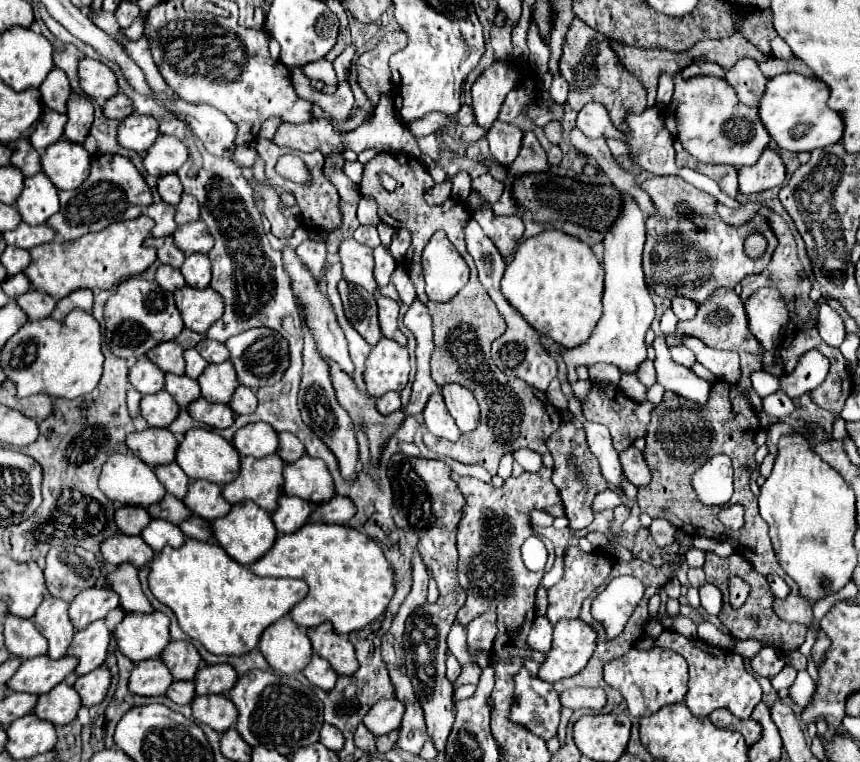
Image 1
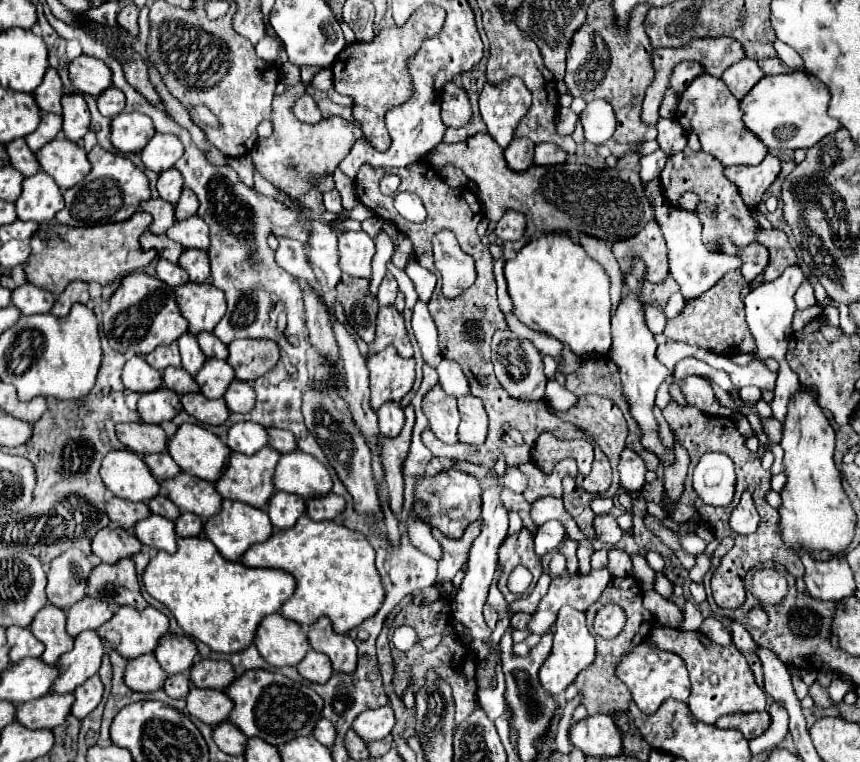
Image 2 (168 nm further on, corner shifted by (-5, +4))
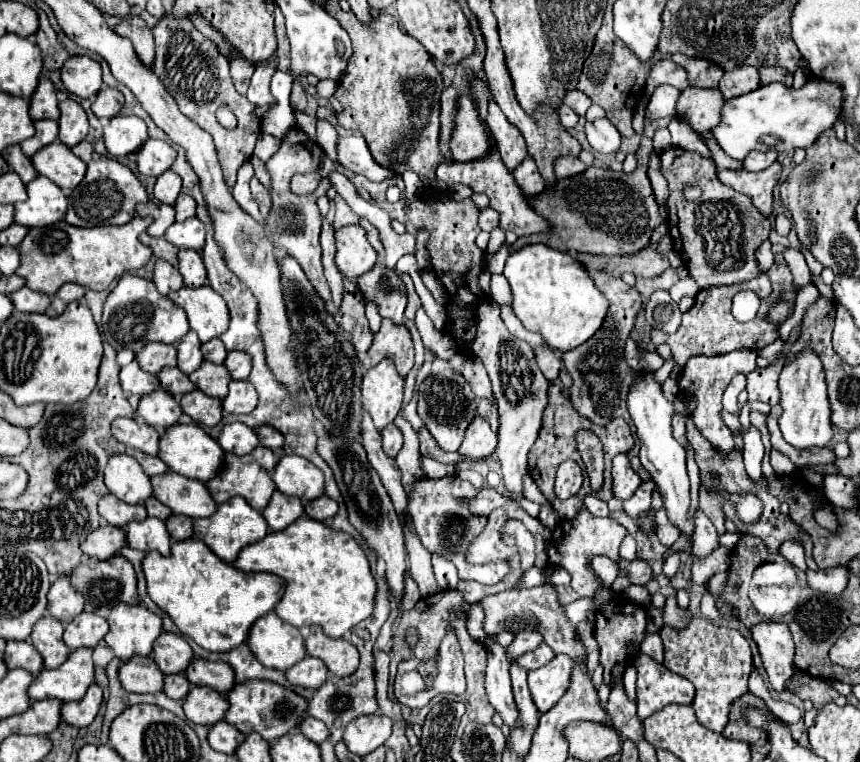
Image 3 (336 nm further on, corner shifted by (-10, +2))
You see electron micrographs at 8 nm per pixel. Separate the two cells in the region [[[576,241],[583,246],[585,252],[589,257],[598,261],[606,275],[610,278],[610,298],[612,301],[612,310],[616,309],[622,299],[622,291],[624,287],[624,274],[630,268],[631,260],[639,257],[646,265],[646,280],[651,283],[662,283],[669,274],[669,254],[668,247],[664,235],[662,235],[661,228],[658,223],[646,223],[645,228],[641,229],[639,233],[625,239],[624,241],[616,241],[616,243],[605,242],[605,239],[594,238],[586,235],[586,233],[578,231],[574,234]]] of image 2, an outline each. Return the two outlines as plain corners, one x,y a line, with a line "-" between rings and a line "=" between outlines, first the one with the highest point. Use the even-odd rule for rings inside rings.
646,223
639,233
612,243
612,251
619,262
622,274
630,268
631,260
639,257
646,265
646,280
662,283
669,274
669,254
664,235
658,223
=
578,231
574,234
576,241
583,246
589,257
598,261
606,275
610,278
610,298
612,310
616,309
622,299
624,287
624,276
612,251
612,243
605,242
605,239
594,238
586,233

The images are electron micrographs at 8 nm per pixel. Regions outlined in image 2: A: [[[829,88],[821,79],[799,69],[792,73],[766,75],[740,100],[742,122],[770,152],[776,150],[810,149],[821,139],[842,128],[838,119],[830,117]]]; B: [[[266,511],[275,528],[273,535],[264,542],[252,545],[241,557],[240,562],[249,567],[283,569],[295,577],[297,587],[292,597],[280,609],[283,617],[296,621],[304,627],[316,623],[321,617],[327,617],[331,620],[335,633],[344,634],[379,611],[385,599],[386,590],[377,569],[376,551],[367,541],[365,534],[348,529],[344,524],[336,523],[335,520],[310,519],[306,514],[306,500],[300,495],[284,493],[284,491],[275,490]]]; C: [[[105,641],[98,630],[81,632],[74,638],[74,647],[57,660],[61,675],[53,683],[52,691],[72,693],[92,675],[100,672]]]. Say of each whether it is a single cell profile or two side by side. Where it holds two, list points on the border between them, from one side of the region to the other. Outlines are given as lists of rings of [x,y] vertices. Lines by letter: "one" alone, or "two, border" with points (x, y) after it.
A: one
B: two, border (305, 514), (288, 528), (275, 529)
C: one

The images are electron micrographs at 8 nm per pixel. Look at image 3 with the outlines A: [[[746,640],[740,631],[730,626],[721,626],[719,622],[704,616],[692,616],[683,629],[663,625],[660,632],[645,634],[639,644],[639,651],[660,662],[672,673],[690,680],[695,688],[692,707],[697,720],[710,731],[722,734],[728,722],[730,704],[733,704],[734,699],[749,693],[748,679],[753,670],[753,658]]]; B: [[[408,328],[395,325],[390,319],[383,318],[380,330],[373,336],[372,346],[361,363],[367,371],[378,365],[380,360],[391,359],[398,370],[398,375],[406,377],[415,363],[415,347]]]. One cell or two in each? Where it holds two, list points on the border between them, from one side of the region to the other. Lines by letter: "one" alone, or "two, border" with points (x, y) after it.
A: two, border (660, 632), (659, 637), (663, 644), (663, 659), (661, 663)
B: one

